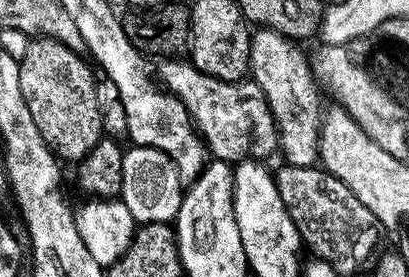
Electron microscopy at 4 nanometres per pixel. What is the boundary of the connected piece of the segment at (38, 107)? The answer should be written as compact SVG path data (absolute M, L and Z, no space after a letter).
M37 37L30 42L27 53L19 61L21 65L19 89L23 93L23 101L27 109L31 109L31 117L43 141L49 146L50 151L62 160L80 161L83 157L87 157L87 153L91 153L91 149L95 149L95 145L103 137L101 114L95 101L95 75L89 72L90 64L88 62L85 64L81 58L78 52L59 41Z

